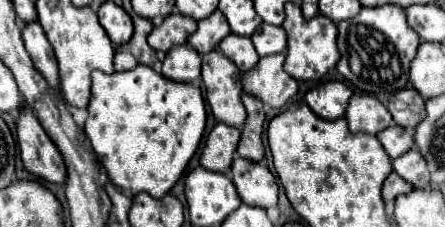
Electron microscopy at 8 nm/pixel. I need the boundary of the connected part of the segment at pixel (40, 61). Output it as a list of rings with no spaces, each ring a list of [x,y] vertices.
[[[28,23],[22,31],[22,39],[34,67],[42,73],[42,77],[46,77],[46,81],[50,81],[50,85],[58,87],[58,65],[54,65],[54,51],[50,49],[42,27],[38,23]]]

